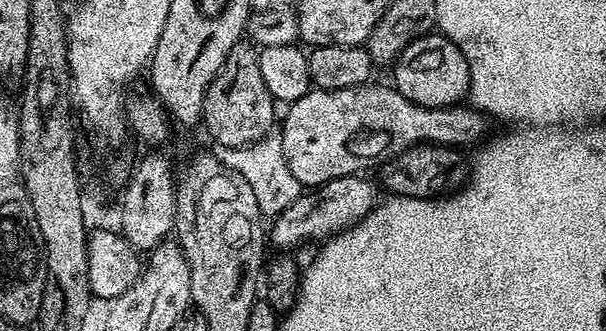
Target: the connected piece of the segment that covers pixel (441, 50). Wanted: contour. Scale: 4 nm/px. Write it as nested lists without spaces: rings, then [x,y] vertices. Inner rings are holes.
[[[440,32],[419,36],[400,54],[391,67],[392,85],[407,100],[427,108],[443,108],[458,105],[469,93],[469,69],[463,52],[452,38]]]

